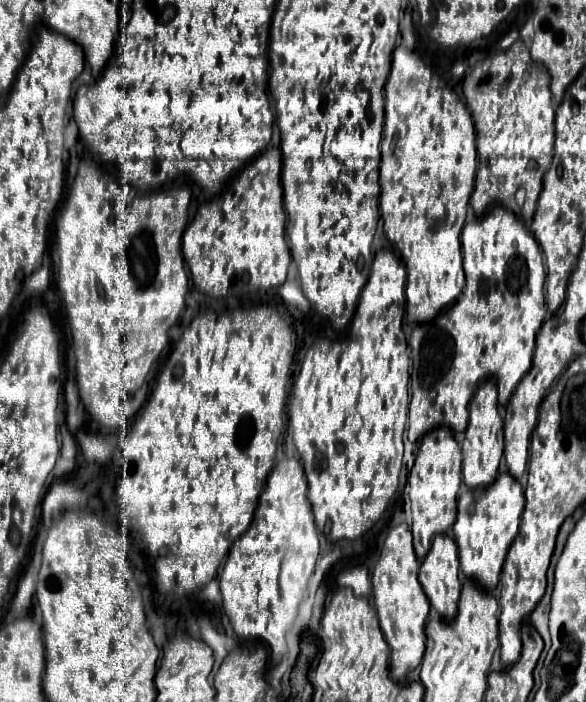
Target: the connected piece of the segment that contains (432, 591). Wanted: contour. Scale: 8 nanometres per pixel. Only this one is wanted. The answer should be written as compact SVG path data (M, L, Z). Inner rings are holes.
M438 535L420 565L420 583L442 619L456 617L462 589L458 571L458 549L454 539L448 535Z

